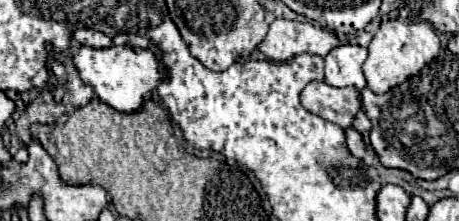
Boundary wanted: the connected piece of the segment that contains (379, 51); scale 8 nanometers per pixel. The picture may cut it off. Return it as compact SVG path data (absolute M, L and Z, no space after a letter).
M386 21L376 31L370 47L368 59L362 65L368 87L374 93L386 93L388 89L404 83L408 77L420 73L440 53L440 39L428 23L406 23L406 21Z

